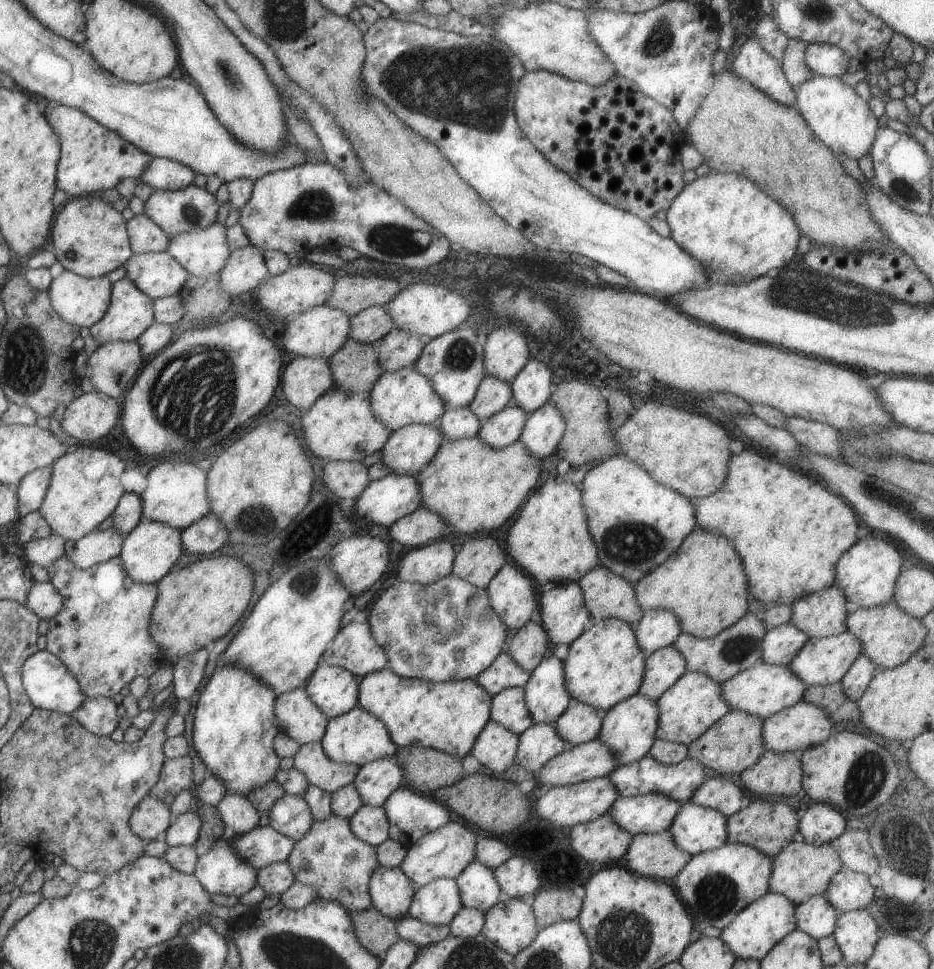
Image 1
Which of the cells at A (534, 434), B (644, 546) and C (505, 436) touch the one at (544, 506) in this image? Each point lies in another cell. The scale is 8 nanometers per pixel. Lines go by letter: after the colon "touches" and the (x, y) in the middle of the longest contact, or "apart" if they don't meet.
A: apart
B: touches (587, 526)
C: apart

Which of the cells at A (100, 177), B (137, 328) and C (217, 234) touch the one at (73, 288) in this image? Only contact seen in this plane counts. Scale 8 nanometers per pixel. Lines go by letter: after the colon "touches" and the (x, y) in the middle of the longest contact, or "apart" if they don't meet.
A: apart
B: touches (106, 307)
C: apart

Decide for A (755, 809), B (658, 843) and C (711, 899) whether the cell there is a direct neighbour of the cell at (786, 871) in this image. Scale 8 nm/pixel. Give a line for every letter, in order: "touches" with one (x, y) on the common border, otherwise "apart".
A: touches (780, 849)
B: apart
C: touches (768, 875)

